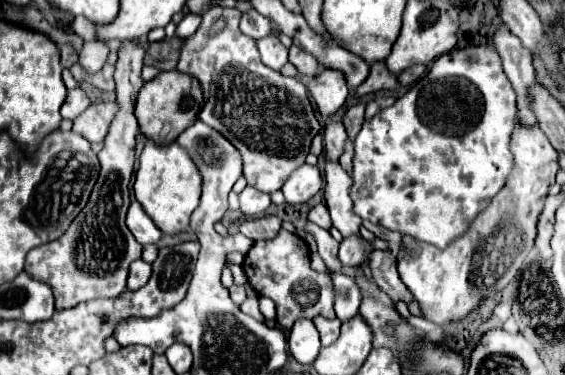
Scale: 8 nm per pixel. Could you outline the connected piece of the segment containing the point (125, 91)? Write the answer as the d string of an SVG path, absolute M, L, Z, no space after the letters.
M123 42L123 50L119 52L119 60L115 64L119 110L111 122L109 134L105 136L105 148L99 152L101 172L87 206L79 212L79 216L75 216L69 230L61 238L41 244L27 254L25 272L53 290L57 310L73 308L79 302L95 298L109 298L109 294L121 294L127 284L129 264L141 258L141 244L129 232L125 214L129 208L129 180L135 162L135 136L139 132L133 110L137 92L145 84L141 78L143 54L145 50L139 50L131 42Z

